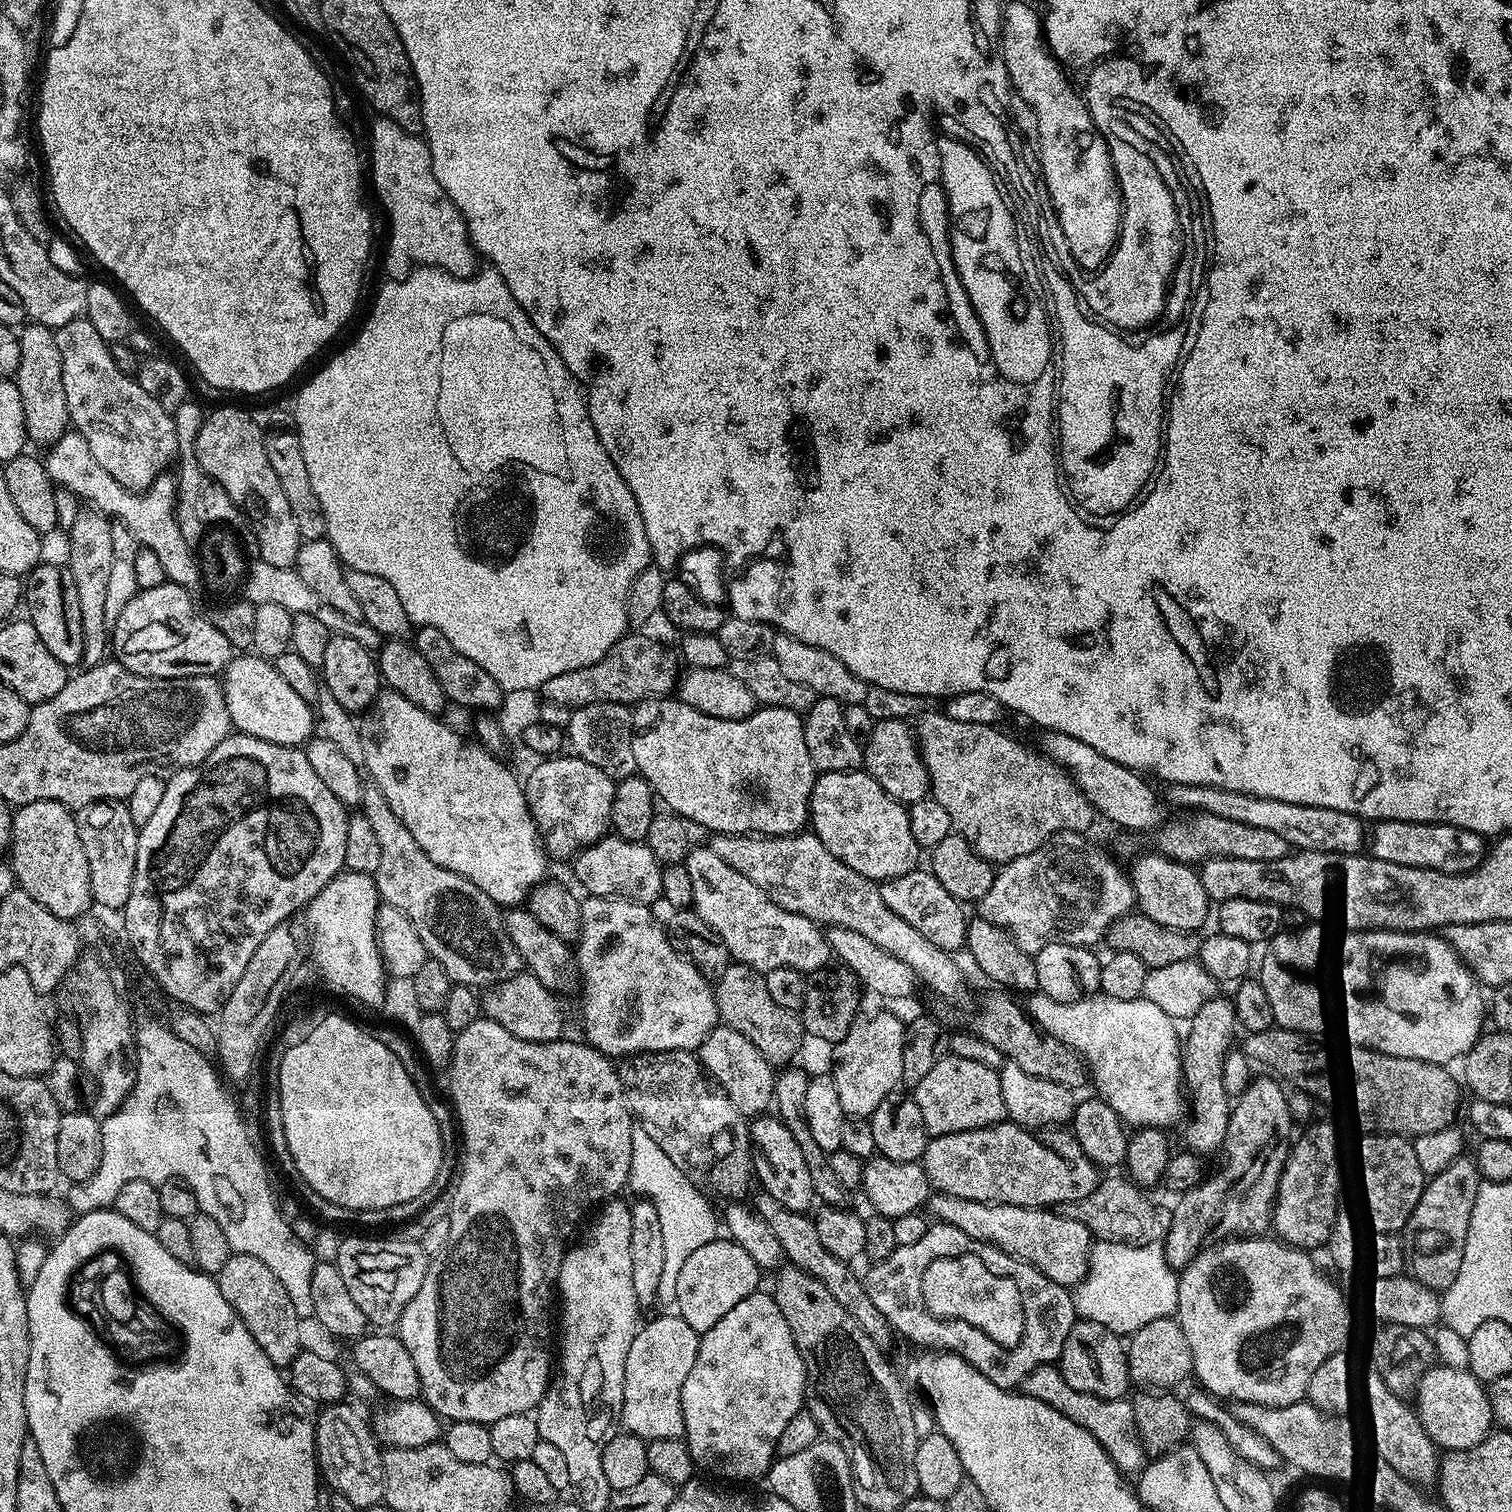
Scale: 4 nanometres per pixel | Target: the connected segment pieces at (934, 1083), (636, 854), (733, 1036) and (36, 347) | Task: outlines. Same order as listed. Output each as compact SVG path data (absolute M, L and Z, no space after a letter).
M947 1054L941 1057L922 1082L914 1089L918 1102L918 1110L922 1110L922 1122L926 1126L929 1137L958 1134L975 1128L985 1128L991 1124L999 1124L1008 1115L1006 1102L1002 1102L1002 1082L999 1071L990 1066L982 1066L982 1062L970 1062L970 1058L958 1058Z
M605 834L601 840L597 840L591 848L585 848L575 857L576 863L576 880L585 888L588 896L610 896L618 900L633 900L636 904L655 905L655 900L659 901L664 895L662 890L662 865L658 858L654 858L654 854L649 850L648 845L638 840L623 840L621 836L615 834Z
M717 1026L700 1043L698 1059L703 1071L728 1095L732 1105L745 1118L755 1118L769 1111L776 1090L774 1068L762 1050L758 1050L758 1046L746 1038L746 1034L738 1034L738 1030L727 1026Z
M32 322L21 327L18 335L20 361L14 379L16 395L22 398L24 435L31 443L33 440L36 444L51 446L70 428L66 390L62 386L62 354L58 354L58 342L53 329Z

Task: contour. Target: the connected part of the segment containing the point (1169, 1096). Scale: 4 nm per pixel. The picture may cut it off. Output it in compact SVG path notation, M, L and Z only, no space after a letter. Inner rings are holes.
M1042 991L1029 995L1027 1000L1026 1012L1032 1023L1041 1032L1058 1038L1058 1042L1075 1050L1083 1061L1090 1084L1092 1080L1093 1086L1096 1087L1095 1095L1105 1100L1110 1110L1114 1110L1114 1114L1118 1114L1125 1125L1136 1130L1168 1130L1179 1118L1180 1111L1183 1108L1185 1111L1186 1100L1182 1095L1182 1040L1179 1035L1176 1037L1177 1025L1172 1017L1154 1006L1154 1002L1143 998L1123 1000L1103 994L1089 994L1082 1000L1075 1000L1073 1004L1059 1004Z

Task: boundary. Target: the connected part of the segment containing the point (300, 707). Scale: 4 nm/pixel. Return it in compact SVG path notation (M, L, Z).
M255 654L233 655L228 667L222 673L224 686L224 698L226 710L230 710L232 727L237 733L254 738L262 738L266 742L275 744L290 744L300 746L313 735L314 732L314 708L313 705L302 702L298 694L278 674L275 663L269 662L262 656Z

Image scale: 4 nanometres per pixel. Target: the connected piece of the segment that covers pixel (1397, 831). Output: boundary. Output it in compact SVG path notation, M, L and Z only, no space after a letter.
M1381 820L1375 825L1374 836L1370 838L1370 852L1382 862L1398 862L1398 866L1414 866L1415 868L1429 868L1439 872L1454 872L1463 874L1480 867L1486 855L1485 837L1458 826L1449 824L1427 824L1426 822L1402 822L1401 820Z

